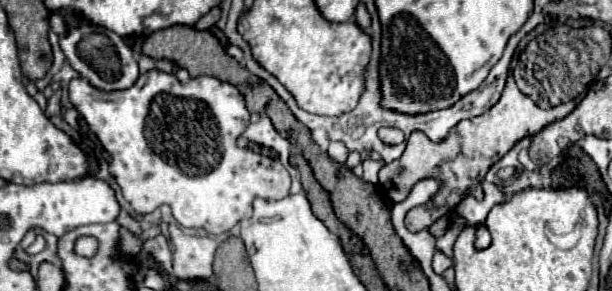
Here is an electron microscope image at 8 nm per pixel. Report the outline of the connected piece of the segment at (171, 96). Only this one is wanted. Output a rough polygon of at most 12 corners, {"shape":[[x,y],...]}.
{"shape":[[152,69],[70,101],[140,215],[218,235],[282,199],[240,91]]}

